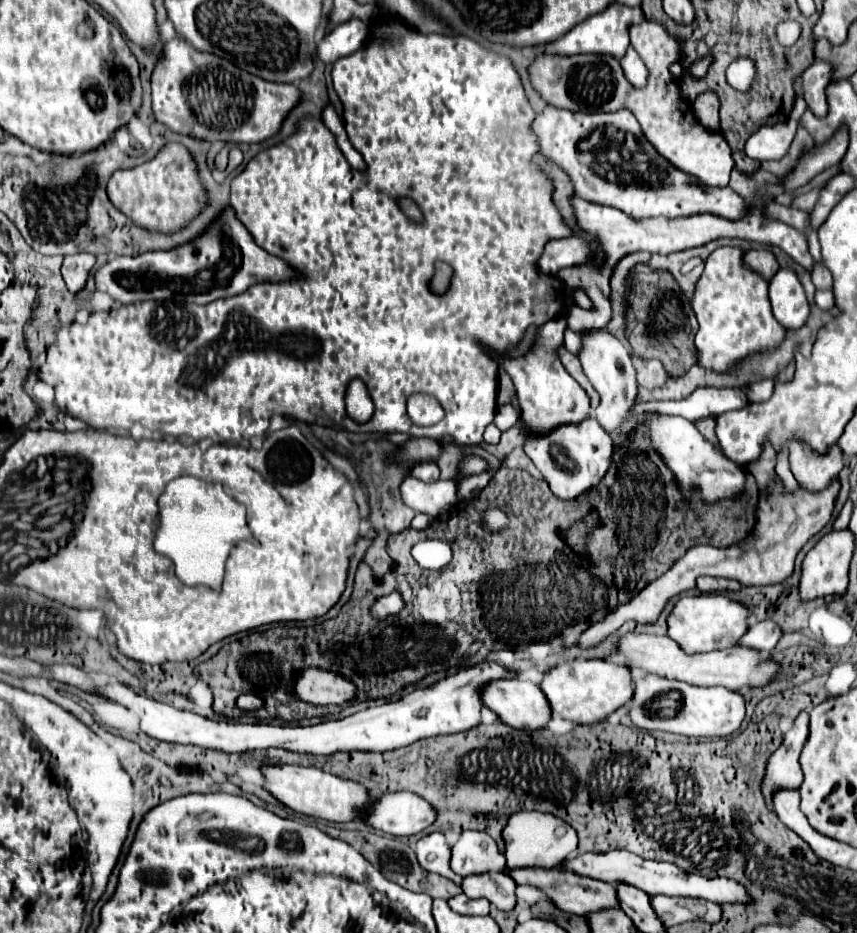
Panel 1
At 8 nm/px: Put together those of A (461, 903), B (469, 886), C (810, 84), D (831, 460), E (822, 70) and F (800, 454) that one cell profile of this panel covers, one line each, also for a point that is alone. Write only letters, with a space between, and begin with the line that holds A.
A
B
C E
D F

